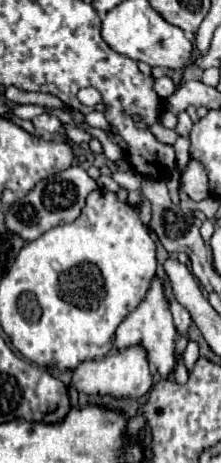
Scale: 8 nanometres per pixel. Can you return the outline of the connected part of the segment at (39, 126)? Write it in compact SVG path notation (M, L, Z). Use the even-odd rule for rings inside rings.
M44 112L44 114L36 116L32 122L34 122L34 134L38 137L50 140L55 134L66 136L66 128L64 128L64 124L62 124L54 114Z

